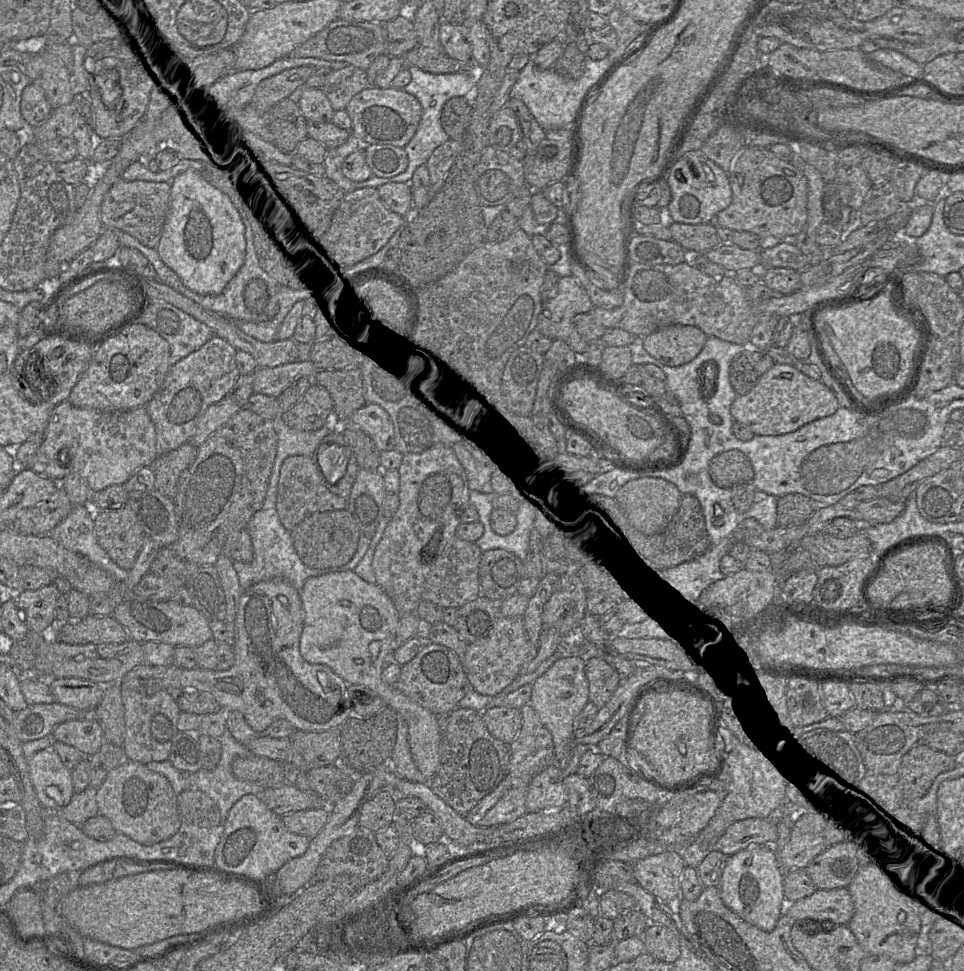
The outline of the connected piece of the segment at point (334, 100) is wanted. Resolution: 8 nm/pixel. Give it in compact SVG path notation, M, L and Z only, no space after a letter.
M355 66L333 70L322 91L335 111L345 110L353 96L369 86L366 70Z

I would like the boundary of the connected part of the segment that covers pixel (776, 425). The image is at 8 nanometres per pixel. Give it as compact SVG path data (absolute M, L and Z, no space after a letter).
M774 364L760 376L757 384L747 394L734 400L730 412L734 421L744 425L754 435L777 436L831 416L838 408L835 394L821 381L808 377L794 366Z

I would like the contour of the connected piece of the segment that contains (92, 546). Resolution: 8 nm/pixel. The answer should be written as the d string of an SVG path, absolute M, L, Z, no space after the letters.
M93 499L81 506L73 506L49 536L66 549L76 552L109 573L115 581L128 577L129 571L119 567L97 541L94 524L100 510Z

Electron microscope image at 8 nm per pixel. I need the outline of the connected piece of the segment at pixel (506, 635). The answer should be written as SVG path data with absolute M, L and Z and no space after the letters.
M498 617L488 637L468 644L462 657L462 666L469 684L481 695L496 696L517 678L529 649L523 618Z

